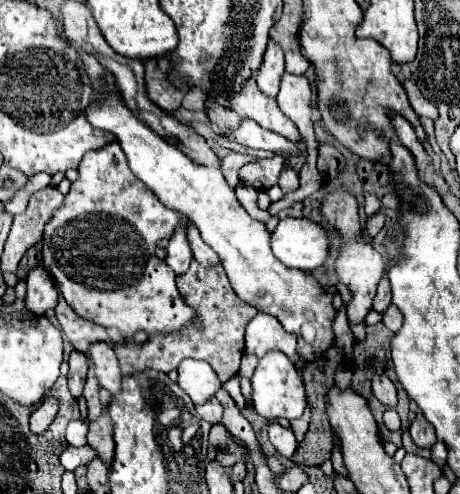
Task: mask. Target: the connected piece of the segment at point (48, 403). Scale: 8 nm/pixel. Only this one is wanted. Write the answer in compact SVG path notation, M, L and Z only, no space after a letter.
M52 396L44 398L42 404L30 416L30 430L38 434L46 432L46 428L52 424L58 410L59 401L56 398Z

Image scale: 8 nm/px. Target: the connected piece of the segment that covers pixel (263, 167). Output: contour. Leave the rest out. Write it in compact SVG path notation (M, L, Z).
M276 154L276 156L266 158L266 160L248 162L246 166L240 168L238 178L242 182L248 182L250 186L254 186L256 190L266 190L278 182L278 176L284 168L284 160L286 160L284 156Z

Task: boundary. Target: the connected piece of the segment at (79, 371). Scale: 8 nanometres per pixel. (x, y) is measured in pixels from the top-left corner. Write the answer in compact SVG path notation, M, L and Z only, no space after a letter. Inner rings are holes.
M74 350L70 354L68 364L70 364L70 376L76 376L76 378L80 378L80 382L84 382L86 374L88 374L88 360L86 360L86 356L82 352Z

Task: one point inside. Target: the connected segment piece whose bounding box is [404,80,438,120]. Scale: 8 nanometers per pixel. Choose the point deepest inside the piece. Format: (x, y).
(424, 109)

